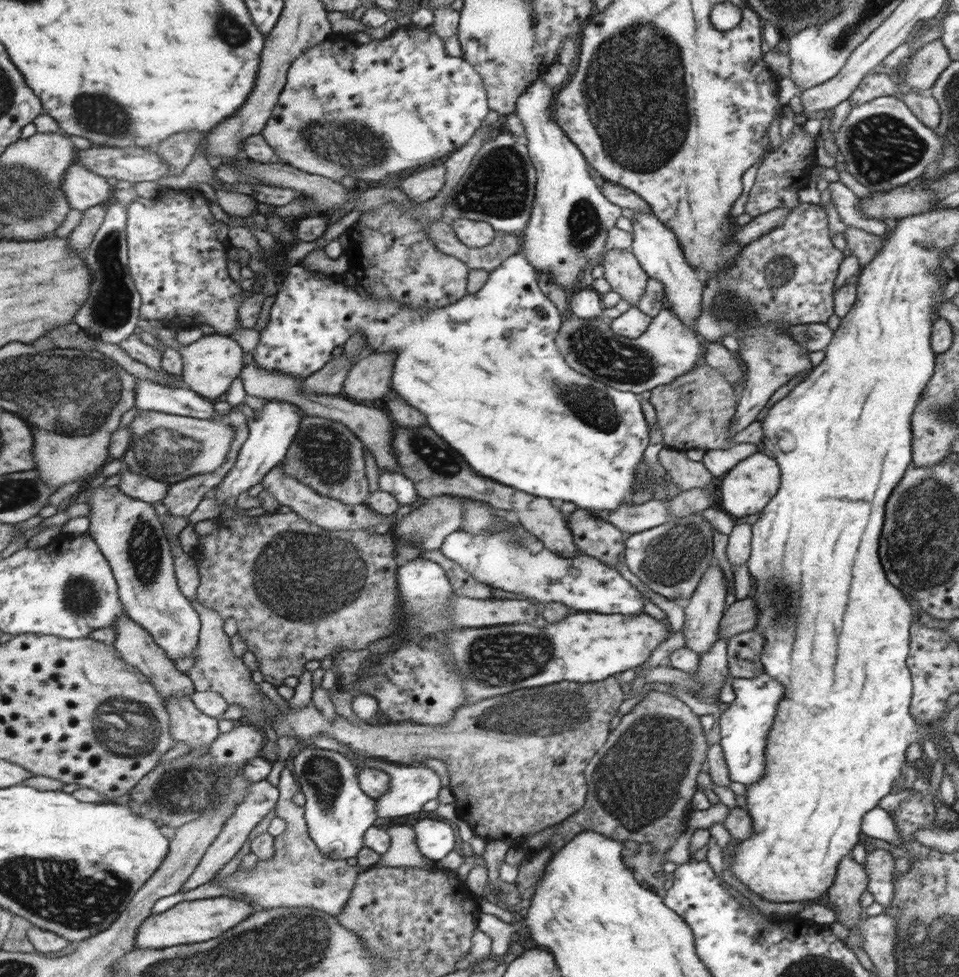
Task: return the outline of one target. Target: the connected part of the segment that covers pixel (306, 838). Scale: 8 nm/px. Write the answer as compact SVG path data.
M284 767L279 772L277 784L279 802L275 806L275 815L288 820L288 829L276 837L273 858L262 860L251 871L239 869L219 880L215 876L211 882L223 889L241 893L250 897L260 908L301 908L307 906L323 912L338 915L353 896L356 874L360 873L357 865L350 866L347 859L329 858L312 839L308 823L302 820L304 810L293 802L295 794L302 792L296 775Z

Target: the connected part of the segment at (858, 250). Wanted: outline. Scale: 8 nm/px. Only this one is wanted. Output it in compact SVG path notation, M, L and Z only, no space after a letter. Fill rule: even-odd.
M847 227L843 232L846 248L849 255L855 256L859 263L858 274L847 279L847 283L853 283L856 286L856 280L859 278L861 269L871 262L873 255L881 248L884 243L884 236L869 234L864 230Z

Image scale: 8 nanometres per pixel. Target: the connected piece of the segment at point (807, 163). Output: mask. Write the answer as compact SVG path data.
M795 126L787 140L773 148L770 154L759 164L751 190L748 192L747 203L743 207L745 214L751 218L765 214L771 210L797 207L797 192L809 182L809 168L813 164L813 137L805 134L801 126Z

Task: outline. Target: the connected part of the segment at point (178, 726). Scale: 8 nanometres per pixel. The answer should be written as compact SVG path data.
M191 695L172 696L166 702L175 743L183 742L195 749L199 746L211 746L220 735L218 719L201 712Z

